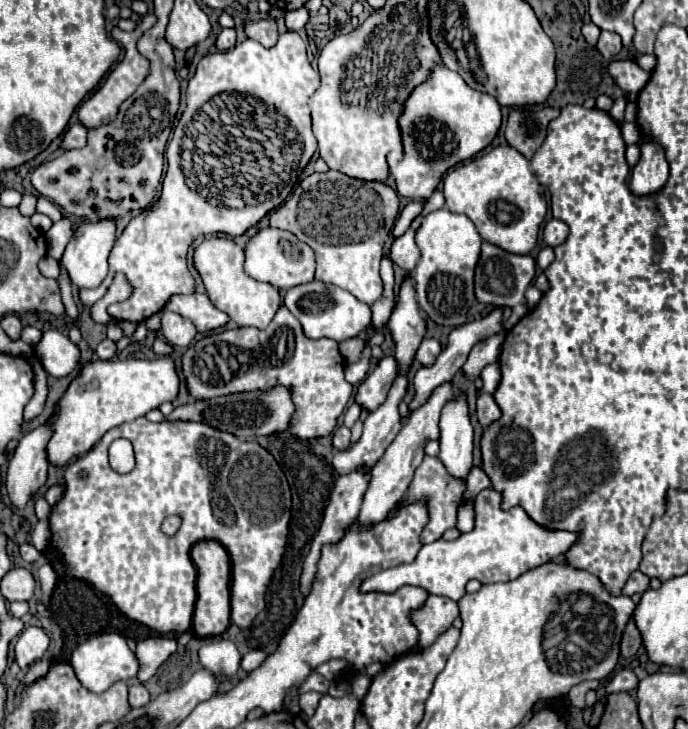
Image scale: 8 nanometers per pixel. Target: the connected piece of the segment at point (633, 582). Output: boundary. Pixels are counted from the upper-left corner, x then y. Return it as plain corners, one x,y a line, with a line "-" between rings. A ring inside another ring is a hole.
636,570
636,572
632,572
630,580
626,582
624,594
626,594
626,596
632,596
632,594
644,594
648,588
650,588
650,578
648,578
646,574
642,574
640,570

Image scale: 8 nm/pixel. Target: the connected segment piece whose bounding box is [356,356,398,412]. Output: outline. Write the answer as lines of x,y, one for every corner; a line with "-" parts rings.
382,356
378,366
364,378
364,382
358,386
356,402
362,404
366,410
376,410
388,396
388,390
392,388
392,382
398,376
398,362
394,356

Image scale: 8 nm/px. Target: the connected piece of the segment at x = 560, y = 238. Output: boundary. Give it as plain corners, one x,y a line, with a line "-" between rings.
552,218
552,220
544,226
544,242
546,242
546,246
550,246
550,248
560,246
560,244
568,238
568,234
570,234
570,230
568,230
568,226
566,226
562,220

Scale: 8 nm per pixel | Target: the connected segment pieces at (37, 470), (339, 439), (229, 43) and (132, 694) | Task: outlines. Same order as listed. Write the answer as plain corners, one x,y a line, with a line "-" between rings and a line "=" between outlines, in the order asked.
40,424
18,442
18,448
10,456
6,488
10,502
18,508
24,508
26,502
36,494
36,490
46,482
46,444
52,434
54,428
50,424
=
340,426
334,432
334,448
348,448
350,446
350,430
346,426
=
224,28
224,30
220,32
218,40
216,40
218,50
220,50
220,52
230,50
234,44
236,44
236,30
232,30
232,28
=
134,684
128,688
128,700
130,700
132,708
140,708
140,706
150,702
150,694
148,694
144,684

